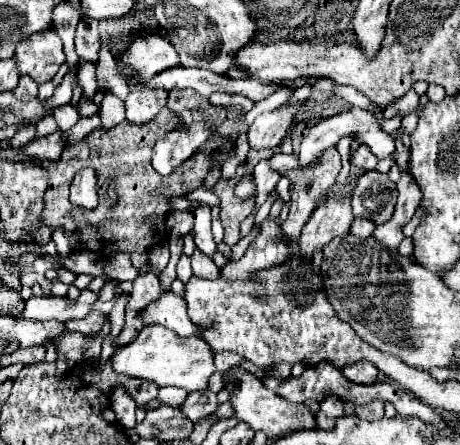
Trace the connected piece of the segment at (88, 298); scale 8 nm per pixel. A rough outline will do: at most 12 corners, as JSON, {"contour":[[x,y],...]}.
{"contour":[[97,293],[79,299],[31,297],[21,317],[69,321],[85,317]]}

